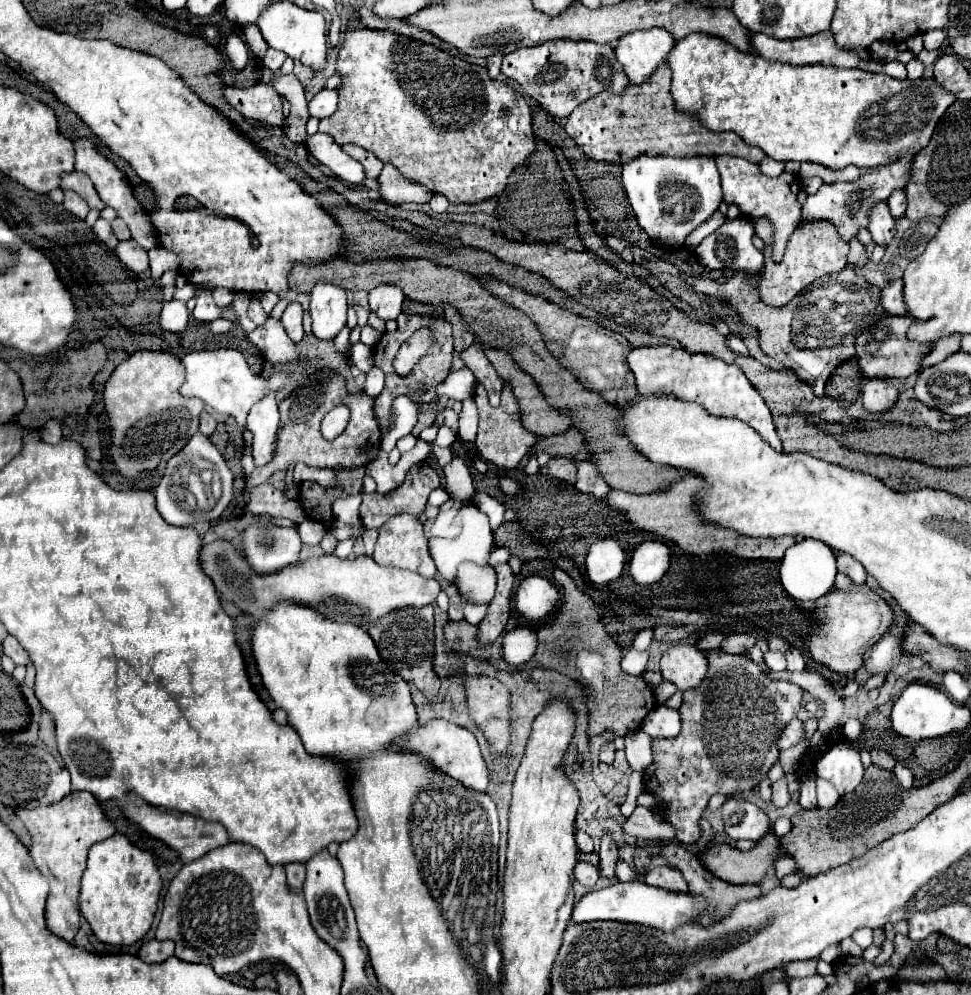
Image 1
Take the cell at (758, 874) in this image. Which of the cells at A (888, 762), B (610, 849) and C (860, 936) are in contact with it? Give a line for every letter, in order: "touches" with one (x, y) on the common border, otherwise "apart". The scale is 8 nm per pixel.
A: apart
B: apart
C: apart

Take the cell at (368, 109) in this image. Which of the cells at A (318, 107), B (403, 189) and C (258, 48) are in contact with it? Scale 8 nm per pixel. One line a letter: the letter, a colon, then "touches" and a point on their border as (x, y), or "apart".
A: touches (336, 106)
B: touches (409, 178)
C: apart

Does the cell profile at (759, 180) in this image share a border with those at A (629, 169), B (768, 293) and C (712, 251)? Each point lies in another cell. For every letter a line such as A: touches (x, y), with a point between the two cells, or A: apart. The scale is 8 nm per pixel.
A: touches (719, 178)
B: touches (774, 237)
C: touches (747, 215)

